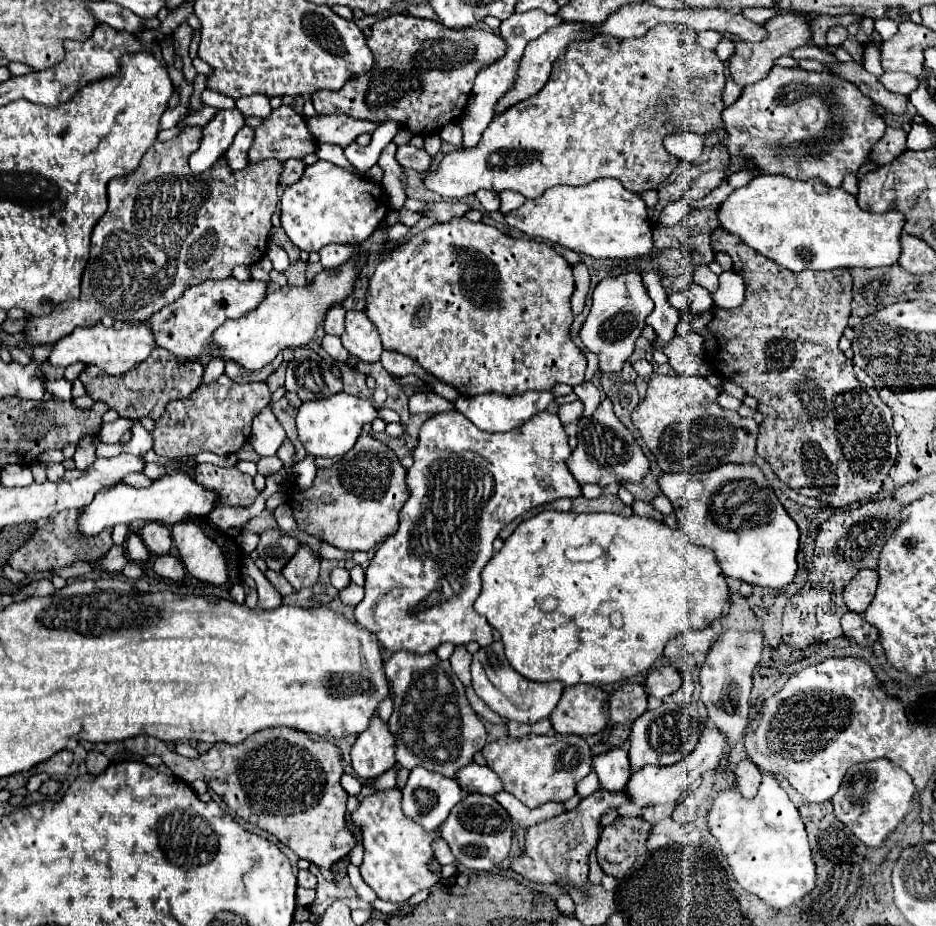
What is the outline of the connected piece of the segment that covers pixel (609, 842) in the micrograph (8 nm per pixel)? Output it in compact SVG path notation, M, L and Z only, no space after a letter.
M619 816L611 826L605 826L597 844L597 860L603 872L623 878L635 860L647 852L645 842L649 830L651 826L643 818Z

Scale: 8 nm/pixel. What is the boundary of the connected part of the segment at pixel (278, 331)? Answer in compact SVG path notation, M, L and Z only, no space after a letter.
M359 254L347 260L337 272L327 270L317 274L313 284L305 288L285 286L285 288L267 292L267 296L259 302L259 306L253 312L247 312L237 320L227 320L223 326L219 326L213 332L209 342L211 356L221 358L225 362L233 360L243 370L253 372L267 366L283 348L305 346L309 340L313 340L315 330L323 322L327 308L331 304L343 302L353 292L355 280L359 276L357 260L359 260Z

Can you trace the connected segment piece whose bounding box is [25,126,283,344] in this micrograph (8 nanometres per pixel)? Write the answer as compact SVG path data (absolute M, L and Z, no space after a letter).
M187 126L173 140L157 140L145 152L135 172L113 178L107 184L109 208L91 234L91 258L83 274L81 296L77 300L61 302L49 316L29 318L25 340L31 340L33 344L55 344L79 326L95 326L105 316L115 318L115 312L121 322L145 322L151 314L181 298L189 286L197 286L205 280L225 280L235 266L257 264L267 254L271 216L279 204L277 184L283 162L265 160L233 172L225 156L219 156L209 170L195 174L189 168L189 156L199 148L201 136L203 128Z

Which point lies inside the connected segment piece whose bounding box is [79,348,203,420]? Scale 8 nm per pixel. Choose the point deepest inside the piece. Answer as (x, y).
(144, 391)

